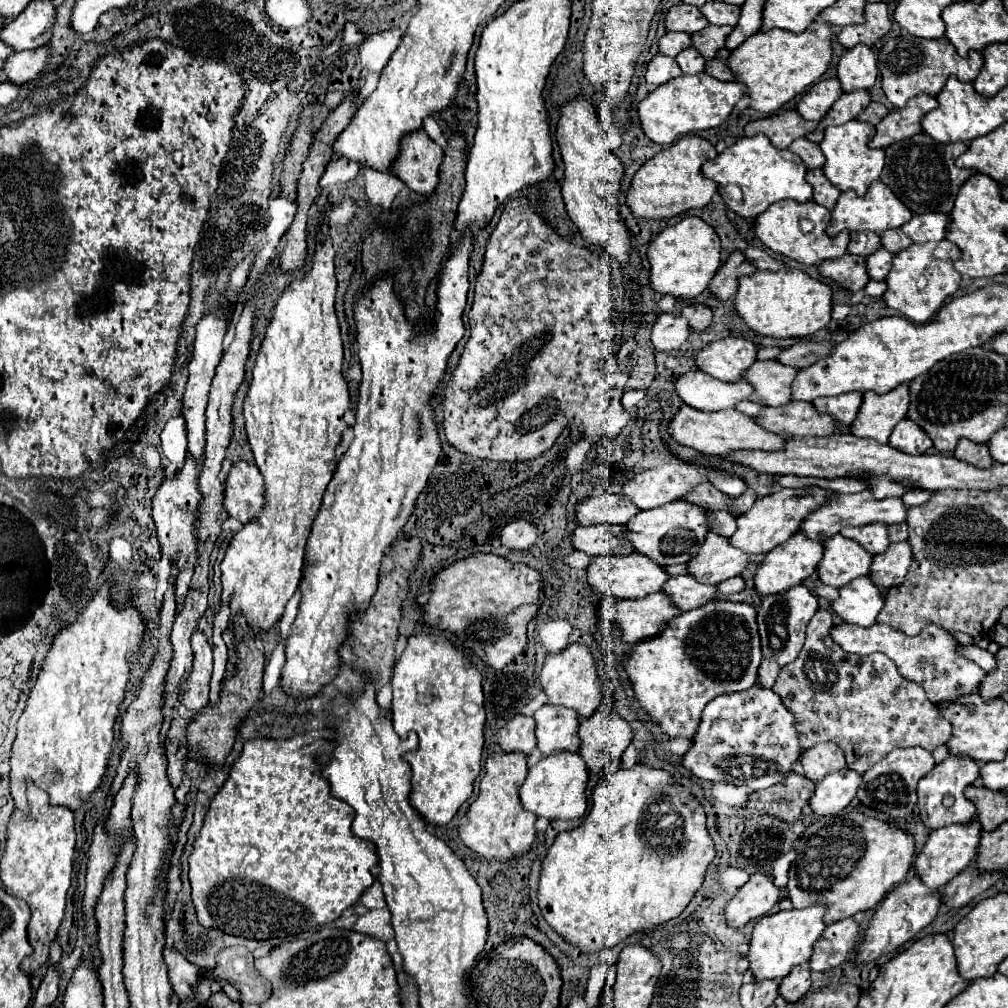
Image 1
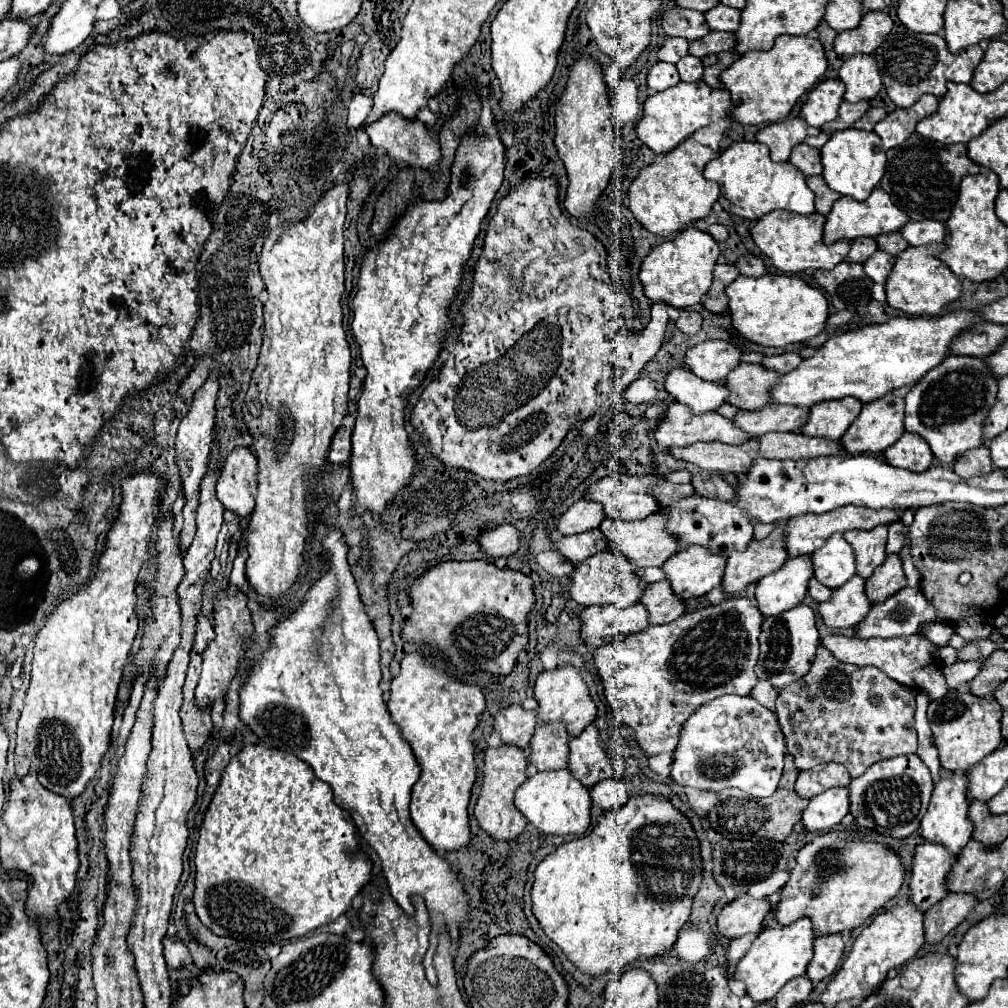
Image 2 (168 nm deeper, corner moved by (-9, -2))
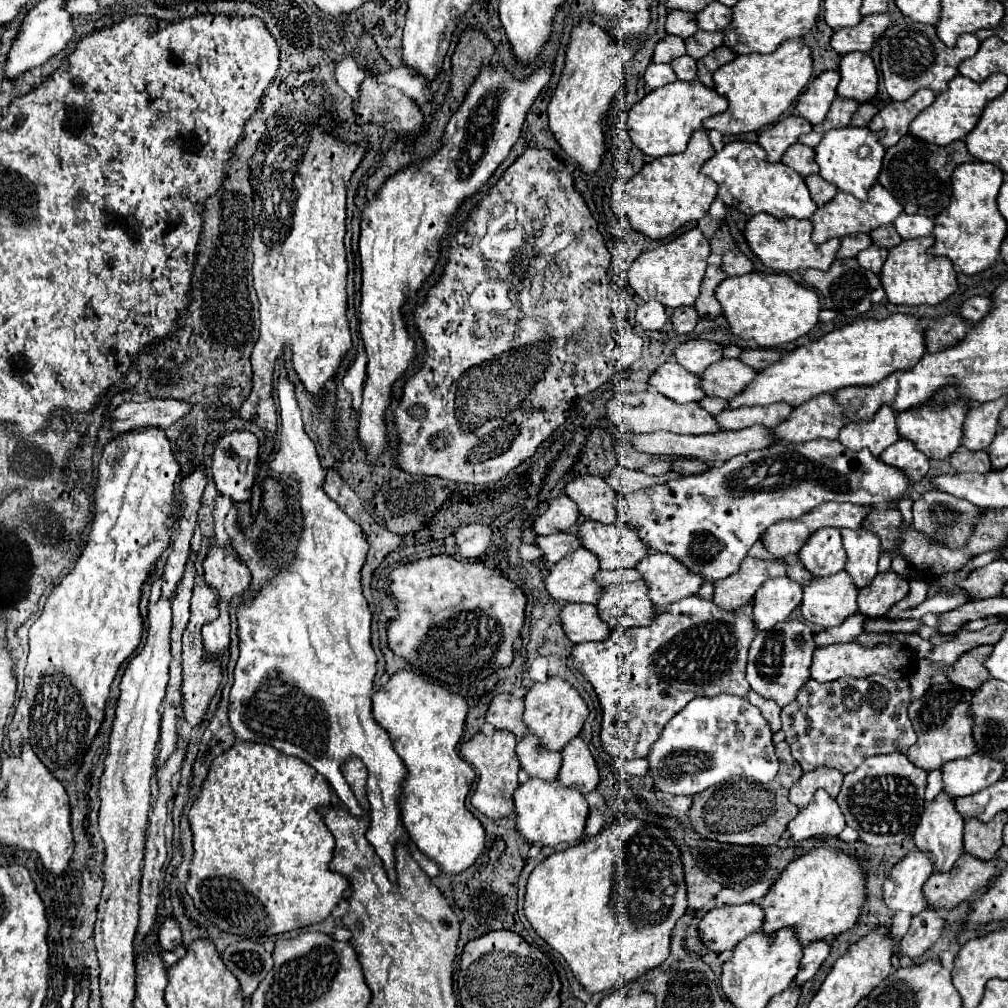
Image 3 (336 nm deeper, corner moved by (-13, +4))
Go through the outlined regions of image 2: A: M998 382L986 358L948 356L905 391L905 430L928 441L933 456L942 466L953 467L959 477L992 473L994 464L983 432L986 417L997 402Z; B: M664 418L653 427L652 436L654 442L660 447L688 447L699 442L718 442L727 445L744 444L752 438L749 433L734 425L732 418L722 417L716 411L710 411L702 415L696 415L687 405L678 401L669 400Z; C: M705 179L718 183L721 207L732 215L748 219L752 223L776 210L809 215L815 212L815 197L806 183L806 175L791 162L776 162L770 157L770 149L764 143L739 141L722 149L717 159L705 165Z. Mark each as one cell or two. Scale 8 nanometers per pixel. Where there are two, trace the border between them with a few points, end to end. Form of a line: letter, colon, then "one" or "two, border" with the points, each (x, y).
A: two, border (985, 443), (966, 450), (952, 464), (953, 466)
B: one
C: one

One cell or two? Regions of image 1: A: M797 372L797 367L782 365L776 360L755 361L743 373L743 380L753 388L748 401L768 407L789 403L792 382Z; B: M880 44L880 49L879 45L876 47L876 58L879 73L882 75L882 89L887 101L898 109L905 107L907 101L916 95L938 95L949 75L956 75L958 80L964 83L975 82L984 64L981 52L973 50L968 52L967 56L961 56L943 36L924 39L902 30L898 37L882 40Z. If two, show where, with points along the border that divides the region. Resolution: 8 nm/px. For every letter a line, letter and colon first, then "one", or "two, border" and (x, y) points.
A: one
B: one

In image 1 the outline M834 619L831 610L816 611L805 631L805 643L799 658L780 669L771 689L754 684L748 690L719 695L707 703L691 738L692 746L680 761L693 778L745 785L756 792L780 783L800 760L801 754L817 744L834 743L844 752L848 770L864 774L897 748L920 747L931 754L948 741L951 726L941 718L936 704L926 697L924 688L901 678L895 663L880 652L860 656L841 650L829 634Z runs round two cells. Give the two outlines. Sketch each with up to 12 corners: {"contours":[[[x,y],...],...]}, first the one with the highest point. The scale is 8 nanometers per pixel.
{"contours":[[[816,611],[771,688],[801,754],[864,774],[952,733],[880,652],[841,650]],[[754,684],[700,714],[693,778],[780,783],[801,757],[792,713]]]}

